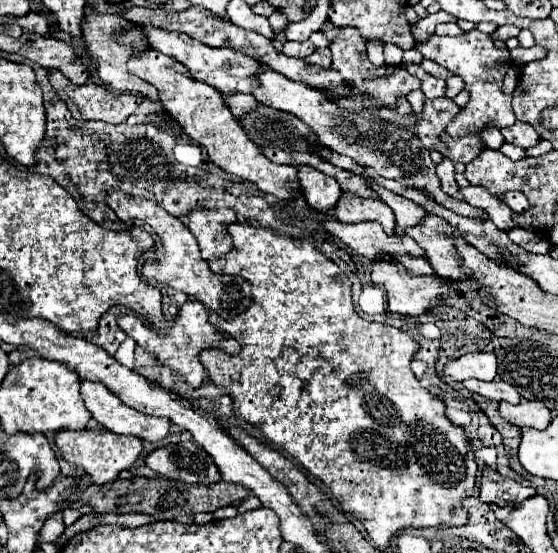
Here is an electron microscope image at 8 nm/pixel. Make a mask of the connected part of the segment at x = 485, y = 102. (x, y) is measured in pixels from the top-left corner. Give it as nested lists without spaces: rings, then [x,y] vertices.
[[[473,29],[461,37],[433,35],[429,41],[417,45],[417,49],[425,59],[437,61],[439,65],[449,69],[451,73],[459,75],[465,81],[465,89],[471,95],[469,105],[465,105],[463,111],[459,113],[459,117],[449,125],[449,129],[447,129],[449,135],[457,137],[457,135],[465,135],[471,131],[481,131],[485,125],[495,125],[501,129],[505,125],[515,123],[515,115],[511,109],[511,95],[505,95],[501,91],[505,71],[511,65],[509,51],[495,49],[493,41],[489,41],[489,37],[477,29]]]

